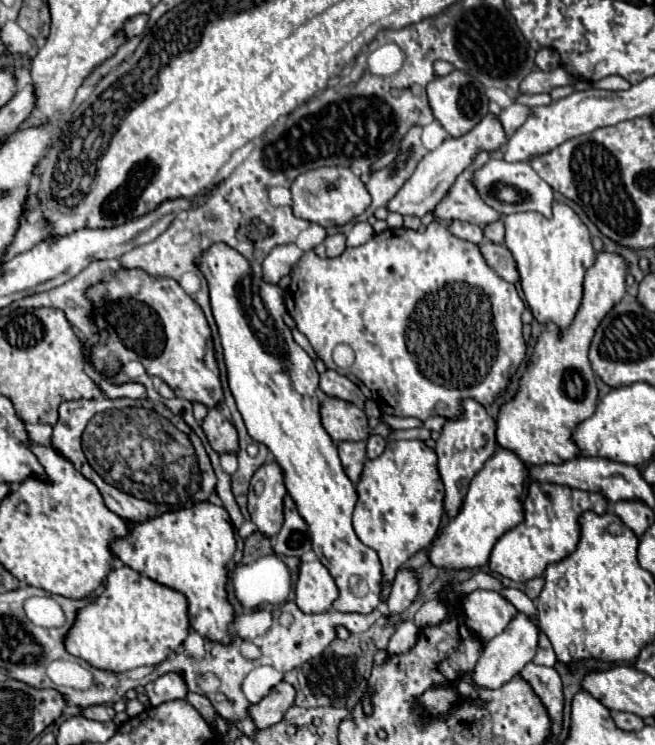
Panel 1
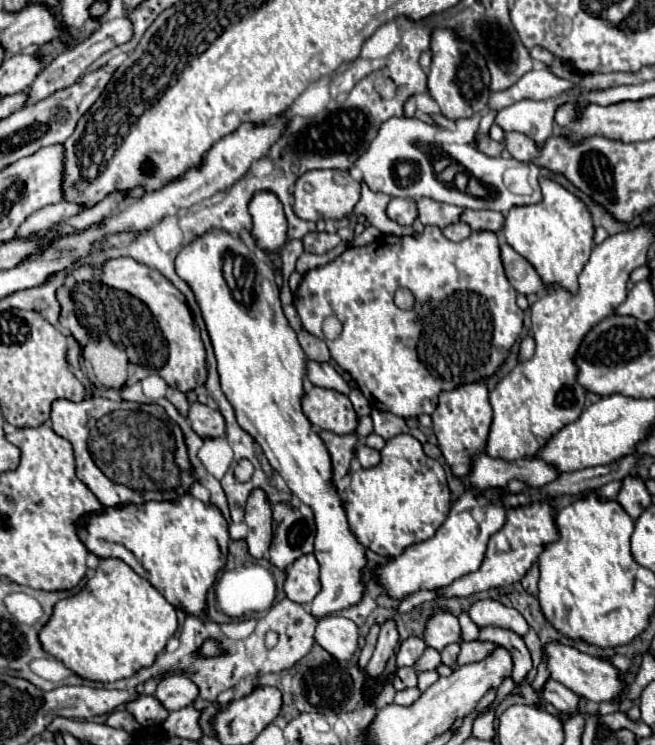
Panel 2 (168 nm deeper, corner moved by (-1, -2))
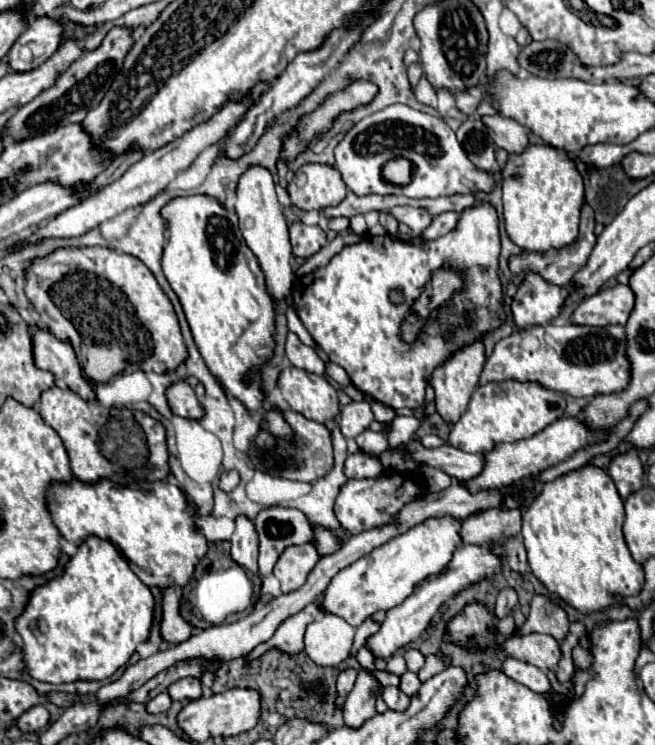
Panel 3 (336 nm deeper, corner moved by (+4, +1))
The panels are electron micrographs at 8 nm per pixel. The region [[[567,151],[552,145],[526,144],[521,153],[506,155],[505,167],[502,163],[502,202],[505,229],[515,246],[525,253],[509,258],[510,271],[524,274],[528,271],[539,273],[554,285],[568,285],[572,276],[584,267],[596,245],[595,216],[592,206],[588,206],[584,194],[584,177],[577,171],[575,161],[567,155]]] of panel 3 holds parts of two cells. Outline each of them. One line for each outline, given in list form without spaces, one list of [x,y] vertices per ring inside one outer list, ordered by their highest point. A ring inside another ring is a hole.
[[[526,144],[521,153],[506,155],[505,167],[502,163],[502,202],[505,229],[515,246],[525,252],[544,254],[549,250],[562,250],[575,242],[580,229],[580,213],[585,200],[584,177],[577,171],[575,161],[567,151],[552,145]]]
[[[584,202],[580,213],[580,229],[575,242],[570,243],[570,246],[562,247],[562,250],[552,249],[544,254],[525,252],[522,255],[513,255],[509,258],[510,271],[514,274],[524,274],[528,271],[533,271],[534,273],[539,273],[539,275],[554,285],[568,285],[568,282],[572,282],[572,276],[575,276],[575,273],[580,271],[580,268],[587,263],[588,256],[591,256],[592,248],[596,245],[597,236],[595,231],[593,231],[595,224],[594,210],[592,210],[592,206],[588,206],[588,203]]]

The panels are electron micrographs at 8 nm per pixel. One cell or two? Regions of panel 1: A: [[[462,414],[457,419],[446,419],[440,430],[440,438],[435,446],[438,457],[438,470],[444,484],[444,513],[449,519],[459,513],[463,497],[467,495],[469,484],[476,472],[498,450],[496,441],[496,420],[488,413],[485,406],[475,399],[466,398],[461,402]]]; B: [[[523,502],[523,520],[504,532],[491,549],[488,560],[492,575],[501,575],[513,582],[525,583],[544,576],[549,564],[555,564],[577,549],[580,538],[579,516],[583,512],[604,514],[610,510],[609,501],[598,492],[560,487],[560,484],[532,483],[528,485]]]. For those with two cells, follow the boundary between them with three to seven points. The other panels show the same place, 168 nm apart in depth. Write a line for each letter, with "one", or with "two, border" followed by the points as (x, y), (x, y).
A: one
B: one

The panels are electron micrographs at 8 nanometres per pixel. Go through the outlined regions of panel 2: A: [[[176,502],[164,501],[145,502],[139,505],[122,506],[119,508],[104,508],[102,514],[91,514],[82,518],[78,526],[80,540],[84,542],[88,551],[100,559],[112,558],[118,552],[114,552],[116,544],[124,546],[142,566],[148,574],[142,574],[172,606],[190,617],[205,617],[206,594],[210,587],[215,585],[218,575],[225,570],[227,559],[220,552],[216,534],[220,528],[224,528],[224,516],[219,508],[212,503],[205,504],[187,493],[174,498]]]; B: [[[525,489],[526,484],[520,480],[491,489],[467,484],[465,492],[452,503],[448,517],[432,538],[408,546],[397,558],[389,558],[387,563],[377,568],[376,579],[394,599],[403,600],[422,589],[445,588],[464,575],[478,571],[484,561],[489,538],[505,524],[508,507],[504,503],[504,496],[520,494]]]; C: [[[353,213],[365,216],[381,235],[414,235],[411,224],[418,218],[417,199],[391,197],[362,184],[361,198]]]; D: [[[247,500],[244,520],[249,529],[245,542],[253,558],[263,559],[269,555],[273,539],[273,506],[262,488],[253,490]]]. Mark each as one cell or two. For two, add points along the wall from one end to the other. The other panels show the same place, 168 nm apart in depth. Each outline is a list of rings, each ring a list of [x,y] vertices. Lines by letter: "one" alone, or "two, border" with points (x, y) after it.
A: one
B: one
C: two, border (391, 197), (385, 208), (385, 213), (400, 224), (410, 225)
D: one

